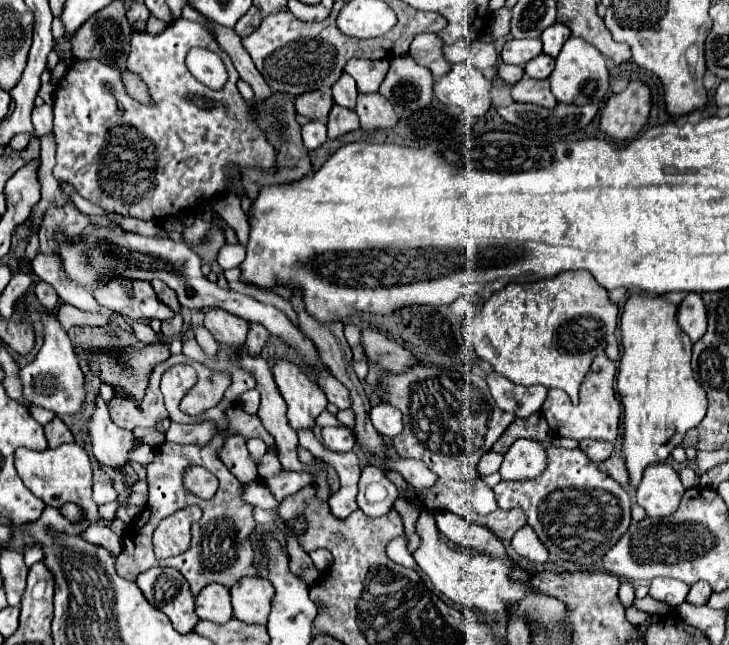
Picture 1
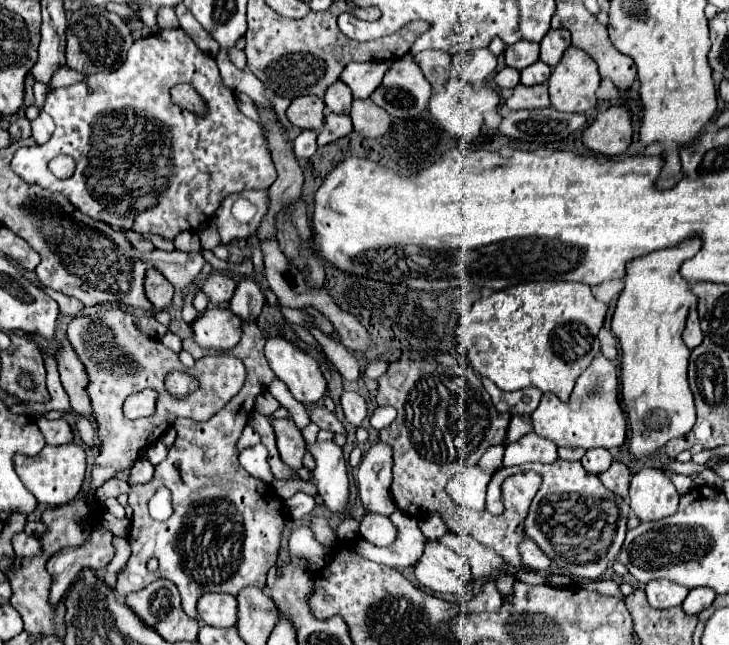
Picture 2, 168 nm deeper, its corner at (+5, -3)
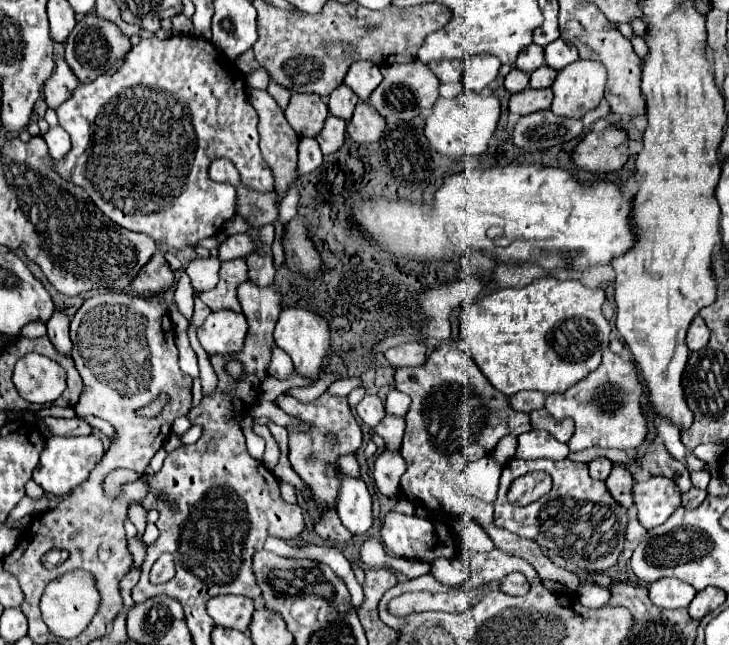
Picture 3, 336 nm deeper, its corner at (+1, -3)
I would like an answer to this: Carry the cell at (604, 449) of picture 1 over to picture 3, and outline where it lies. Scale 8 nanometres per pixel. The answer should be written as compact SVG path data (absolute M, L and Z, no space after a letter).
M600 457L600 459L594 459L592 463L588 463L588 467L590 467L590 475L592 475L592 479L606 481L606 479L610 477L610 471L612 471L614 463L612 463L610 459Z

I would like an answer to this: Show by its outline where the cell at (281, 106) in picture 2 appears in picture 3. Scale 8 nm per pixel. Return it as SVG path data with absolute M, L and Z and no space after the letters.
M272 79L272 81L270 81L270 85L268 85L268 93L274 97L274 101L276 101L282 109L288 105L288 99L290 99L290 89L286 89L286 87L278 85L274 79Z

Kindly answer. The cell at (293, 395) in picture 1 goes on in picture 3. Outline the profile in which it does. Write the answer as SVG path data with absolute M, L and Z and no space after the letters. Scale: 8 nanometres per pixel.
M286 307L280 313L280 319L276 323L276 331L274 331L274 341L280 349L284 349L292 361L294 361L294 369L300 375L306 375L310 379L318 379L318 371L322 365L324 355L330 353L330 329L328 329L328 321L304 307Z

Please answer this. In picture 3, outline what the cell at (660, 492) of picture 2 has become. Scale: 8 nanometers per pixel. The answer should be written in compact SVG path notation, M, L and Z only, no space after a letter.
M650 477L634 485L634 503L638 507L638 521L652 529L662 525L680 507L680 489L672 479Z

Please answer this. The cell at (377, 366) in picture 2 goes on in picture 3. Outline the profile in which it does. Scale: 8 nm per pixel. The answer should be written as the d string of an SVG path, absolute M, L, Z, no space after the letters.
M408 341L388 349L386 359L394 367L408 367L408 365L422 365L426 361L426 345L422 341Z

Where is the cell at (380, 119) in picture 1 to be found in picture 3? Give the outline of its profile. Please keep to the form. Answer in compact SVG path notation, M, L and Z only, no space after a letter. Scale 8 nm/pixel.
M358 103L356 111L348 123L346 133L356 141L356 143L374 143L382 137L386 123L384 117L378 111L372 111L368 103Z

